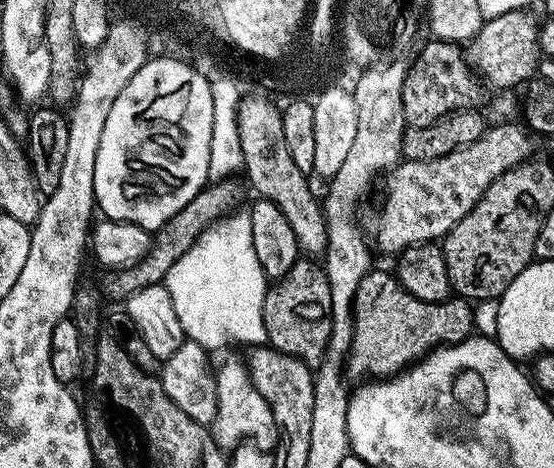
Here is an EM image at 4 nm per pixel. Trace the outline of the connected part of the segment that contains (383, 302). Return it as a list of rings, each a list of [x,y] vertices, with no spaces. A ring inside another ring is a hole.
[[[393,271],[371,272],[356,286],[354,333],[346,355],[344,376],[350,382],[389,378],[398,374],[400,363],[417,362],[435,348],[459,344],[475,331],[474,309],[467,299],[449,298],[426,302],[414,297]]]

